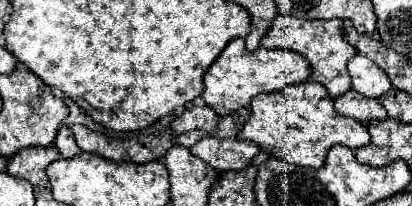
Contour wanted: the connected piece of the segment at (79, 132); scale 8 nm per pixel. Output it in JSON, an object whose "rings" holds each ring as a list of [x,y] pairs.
{"rings":[[[71,125],[69,127],[73,131],[73,137],[79,145],[81,151],[99,155],[103,159],[111,159],[111,161],[133,161],[133,163],[147,163],[153,159],[163,159],[163,155],[173,147],[173,145],[185,145],[185,147],[193,147],[203,135],[205,131],[189,131],[183,135],[173,135],[173,133],[147,133],[147,131],[135,131],[131,133],[131,139],[119,139],[119,137],[107,137],[99,131],[91,131],[83,125]]]}

